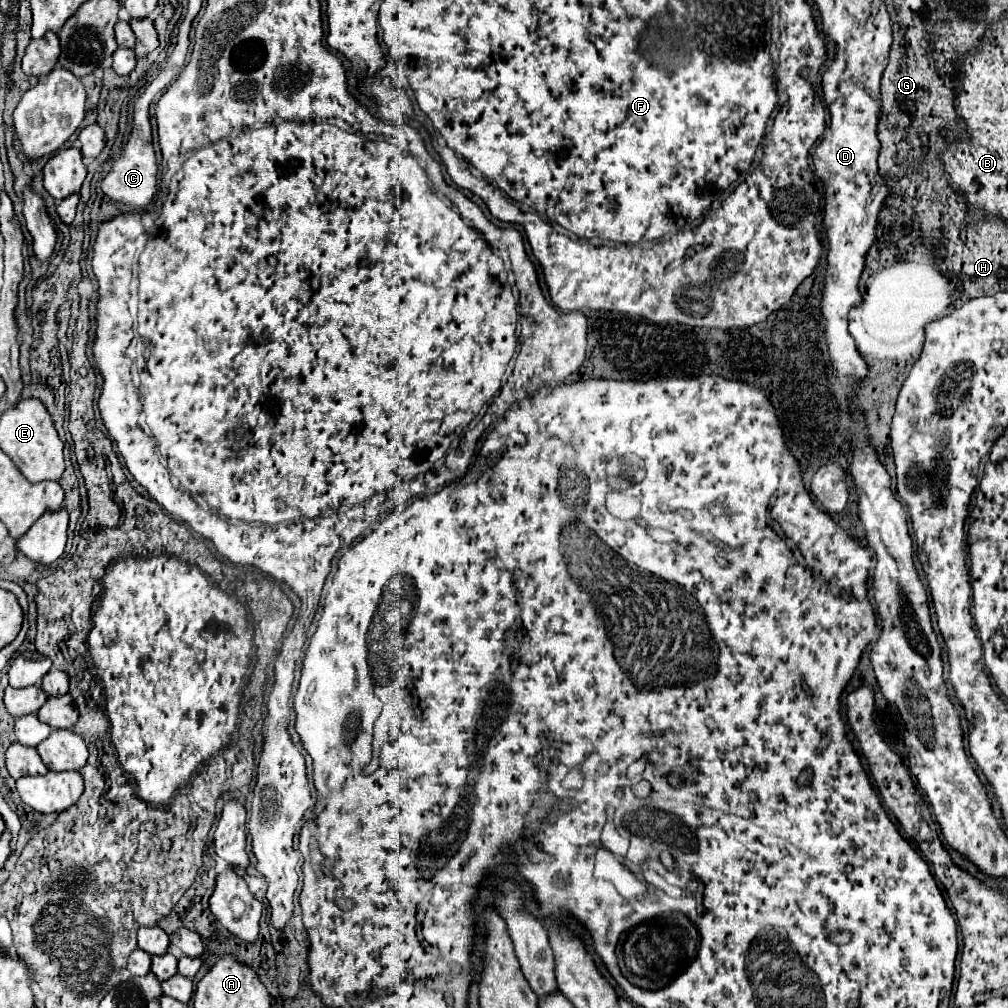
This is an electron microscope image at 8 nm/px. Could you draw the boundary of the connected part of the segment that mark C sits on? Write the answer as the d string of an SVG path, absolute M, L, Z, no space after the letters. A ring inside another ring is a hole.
M135 101L133 105L133 129L129 141L123 147L121 157L111 165L111 171L103 177L103 193L113 201L121 201L131 209L143 211L151 203L157 191L157 159L151 143L151 123L149 123L149 105L151 101Z

